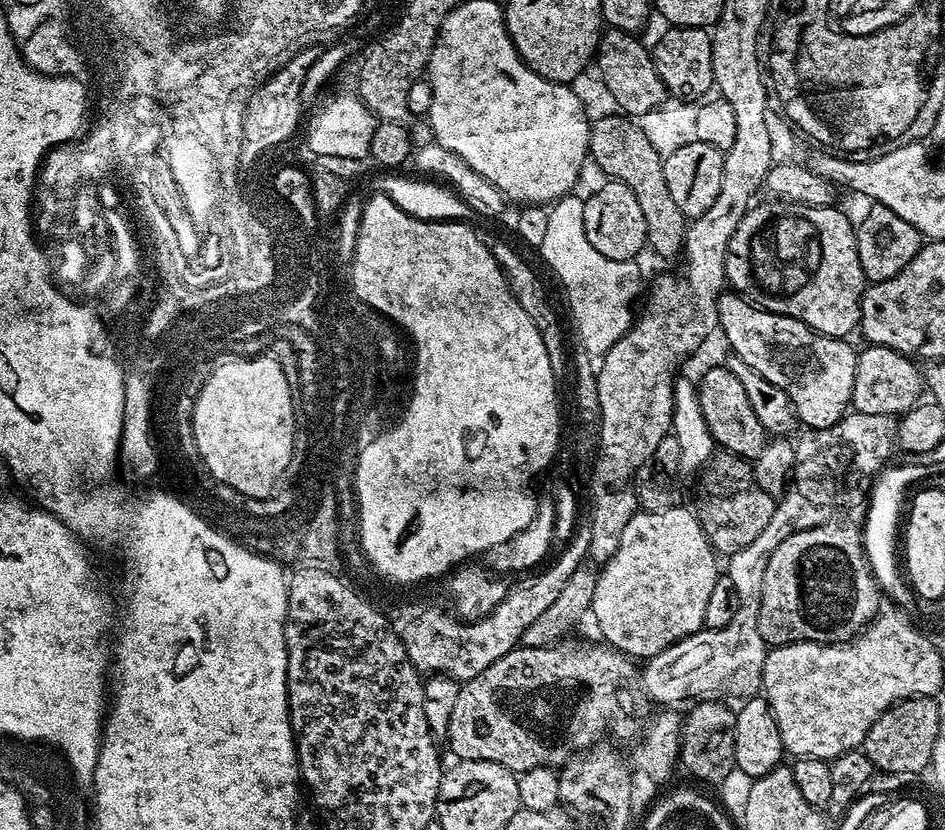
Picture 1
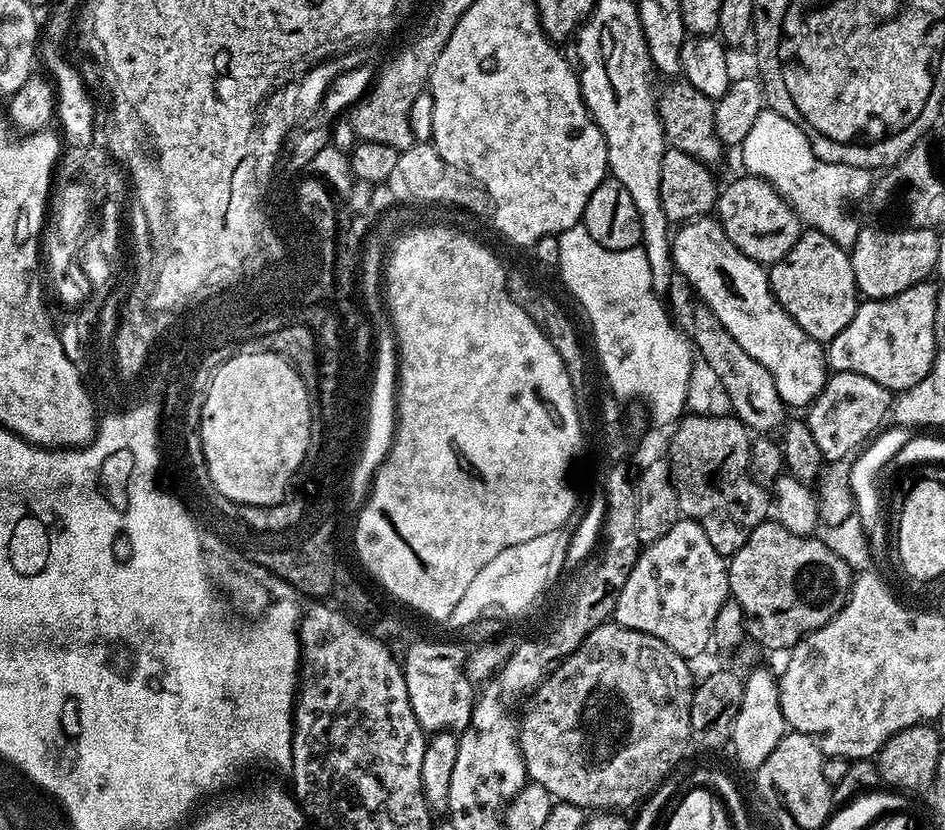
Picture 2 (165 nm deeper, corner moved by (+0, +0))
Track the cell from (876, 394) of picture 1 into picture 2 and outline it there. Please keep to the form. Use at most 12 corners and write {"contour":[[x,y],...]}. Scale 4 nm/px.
{"contour":[[832,372],[806,421],[823,459],[851,457],[889,419],[893,393]]}

